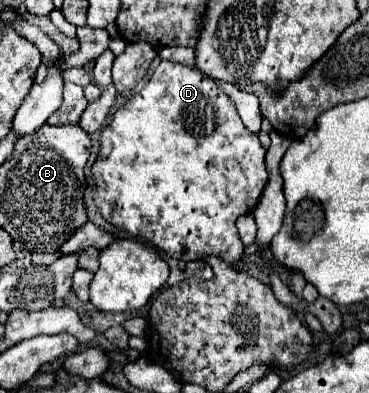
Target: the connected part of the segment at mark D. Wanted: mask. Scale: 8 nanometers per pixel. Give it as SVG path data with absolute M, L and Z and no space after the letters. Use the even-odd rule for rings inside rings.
M162 60L158 64L156 72L152 74L150 82L114 112L110 124L100 134L100 154L98 154L98 160L92 166L92 178L96 182L94 204L98 206L100 216L108 224L112 224L118 230L128 232L130 236L144 238L146 242L156 246L160 252L164 252L164 254L168 254L172 258L188 262L188 260L202 260L202 258L206 258L210 254L216 254L224 262L236 264L244 256L244 244L242 244L242 240L238 236L238 230L236 230L234 222L236 222L238 216L250 214L256 208L256 204L258 204L258 198L260 198L260 194L262 194L262 190L264 190L264 186L268 182L264 156L266 156L266 152L260 146L258 136L248 132L248 128L242 124L242 120L238 116L238 110L236 110L234 102L208 76L204 76L200 70L190 68L186 64L174 64L174 62L164 62Z

